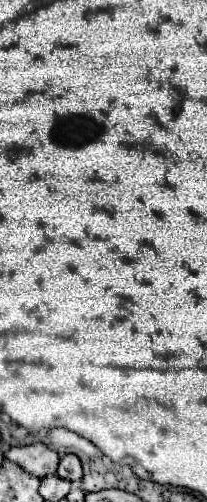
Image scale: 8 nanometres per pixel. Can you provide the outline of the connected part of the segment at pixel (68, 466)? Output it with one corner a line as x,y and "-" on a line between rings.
67,453
67,455
61,459
61,463
59,463
57,475
63,477
63,479
69,479
69,481
81,481
83,467
81,467
81,461
77,459
77,455

